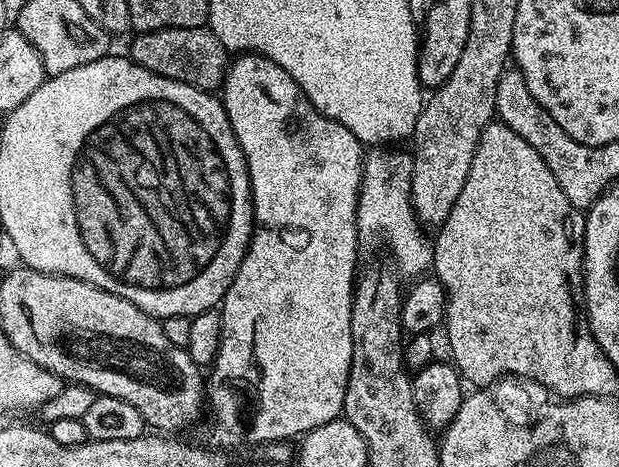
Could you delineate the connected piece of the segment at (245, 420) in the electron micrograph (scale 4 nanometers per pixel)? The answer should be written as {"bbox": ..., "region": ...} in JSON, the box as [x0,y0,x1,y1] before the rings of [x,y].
{"bbox":[206,52,366,444],"region":[[[251,52],[241,53],[239,56],[231,59],[228,72],[224,75],[224,85],[222,87],[222,101],[224,111],[230,120],[230,124],[234,128],[234,136],[238,140],[238,144],[244,153],[244,159],[248,165],[248,179],[252,185],[252,239],[248,245],[246,256],[242,260],[242,264],[238,268],[238,272],[234,276],[234,280],[230,284],[230,288],[224,293],[224,301],[220,303],[218,309],[220,319],[222,320],[222,336],[220,337],[220,347],[216,353],[216,360],[210,367],[210,373],[206,378],[206,402],[212,406],[212,414],[216,417],[216,426],[224,434],[229,434],[232,438],[245,438],[248,444],[259,444],[261,442],[286,442],[289,440],[299,439],[301,436],[308,434],[314,428],[318,428],[322,424],[330,424],[335,418],[341,417],[344,409],[344,397],[346,396],[346,384],[350,376],[350,364],[352,363],[352,333],[350,332],[350,316],[352,315],[352,296],[354,293],[354,283],[358,277],[358,266],[356,270],[356,246],[360,242],[360,233],[356,227],[356,209],[360,203],[360,181],[364,175],[364,159],[366,157],[365,147],[354,136],[354,132],[350,132],[350,128],[346,128],[342,124],[338,124],[334,120],[330,120],[324,114],[320,114],[314,108],[314,104],[310,104],[310,100],[300,90],[300,86],[287,72],[278,64],[274,64],[274,60],[270,60],[261,54],[253,54]]]}

